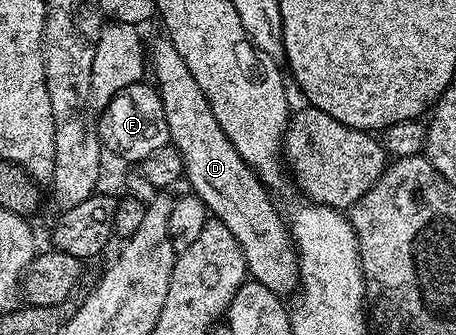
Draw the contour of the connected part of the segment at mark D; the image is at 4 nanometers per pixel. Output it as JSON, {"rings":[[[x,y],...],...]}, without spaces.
{"rings":[[[164,34],[157,35],[150,43],[148,40],[147,51],[151,56],[151,75],[153,71],[152,78],[167,113],[169,143],[183,156],[183,175],[186,180],[189,178],[192,192],[205,202],[210,216],[231,229],[245,254],[248,274],[278,295],[292,296],[301,281],[301,264],[286,220],[269,200],[270,192],[239,157],[219,121],[215,121],[203,89],[191,77],[191,69],[187,69],[171,40]]]}

